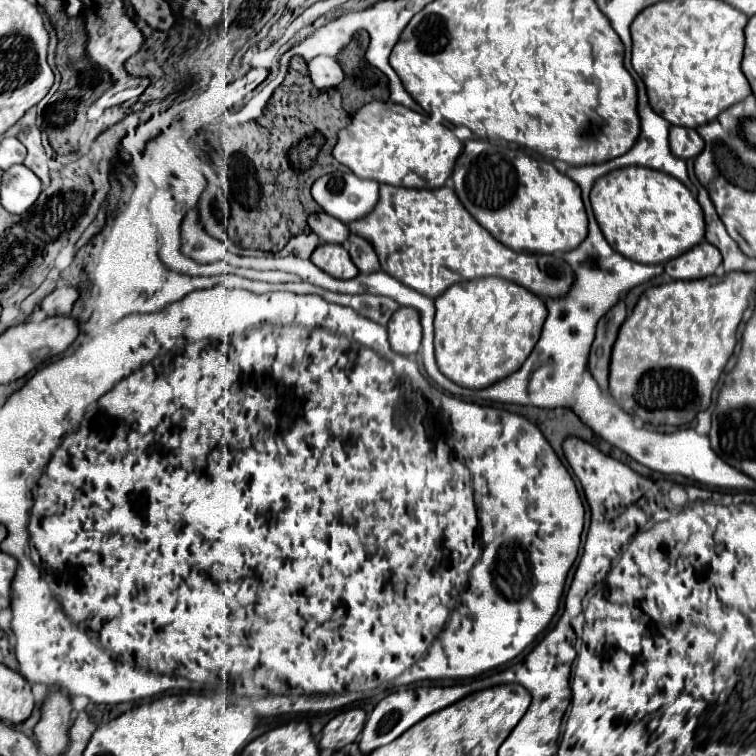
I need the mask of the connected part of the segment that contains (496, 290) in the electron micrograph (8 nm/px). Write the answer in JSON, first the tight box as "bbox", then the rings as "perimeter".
{"bbox":[435,276,547,388],"perimeter":[[[497,276],[465,280],[465,282],[453,284],[435,300],[435,308],[437,308],[437,314],[435,314],[437,366],[449,380],[453,380],[455,384],[461,384],[465,388],[487,388],[489,384],[495,384],[497,380],[519,370],[521,364],[531,354],[533,346],[537,344],[541,326],[547,316],[545,302],[537,294],[533,294],[531,290],[527,290],[511,280],[497,278]]]}

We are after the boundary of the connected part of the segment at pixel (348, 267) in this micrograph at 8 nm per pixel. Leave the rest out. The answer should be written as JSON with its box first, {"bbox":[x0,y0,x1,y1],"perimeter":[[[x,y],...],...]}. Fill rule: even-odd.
{"bbox":[311,244,359,278],"perimeter":[[[321,244],[313,250],[311,262],[335,278],[353,278],[359,270],[353,266],[349,252],[341,244]]]}

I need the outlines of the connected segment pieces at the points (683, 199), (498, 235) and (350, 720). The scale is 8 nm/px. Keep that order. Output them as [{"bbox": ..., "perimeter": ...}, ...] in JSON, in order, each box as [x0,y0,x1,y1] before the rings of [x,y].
[{"bbox":[591,166,703,264],"perimeter":[[[627,166],[595,180],[591,208],[597,224],[613,250],[641,264],[663,264],[703,242],[703,210],[693,194],[677,178],[659,170]]]},{"bbox":[453,140,587,254],"perimeter":[[[467,140],[463,144],[463,152],[457,158],[453,170],[453,190],[465,210],[501,244],[515,252],[529,254],[555,254],[569,252],[579,246],[587,236],[587,214],[581,200],[579,186],[565,174],[561,174],[551,162],[535,160],[523,154],[521,150],[501,148],[499,144],[491,144],[487,140]]]},{"bbox":[319,708,365,750],"perimeter":[[[361,708],[343,710],[323,728],[319,746],[331,748],[331,750],[341,750],[359,738],[363,726],[365,726],[365,712]]]}]

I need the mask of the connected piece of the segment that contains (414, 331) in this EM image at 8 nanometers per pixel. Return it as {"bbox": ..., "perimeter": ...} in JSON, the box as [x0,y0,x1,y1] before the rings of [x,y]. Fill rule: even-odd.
{"bbox":[389,306,421,356],"perimeter":[[[401,306],[389,320],[389,344],[393,352],[403,356],[417,354],[421,346],[421,322],[419,312]]]}

